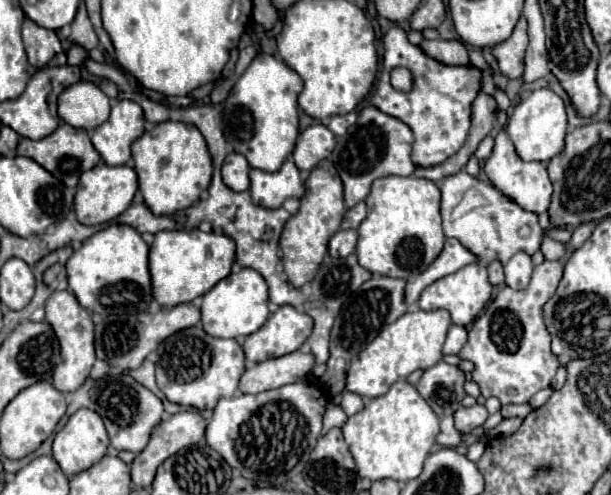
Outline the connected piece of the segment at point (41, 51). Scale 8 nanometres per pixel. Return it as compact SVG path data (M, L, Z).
M31 19L23 21L23 45L29 63L35 67L45 67L55 55L62 52L56 32L35 25Z

